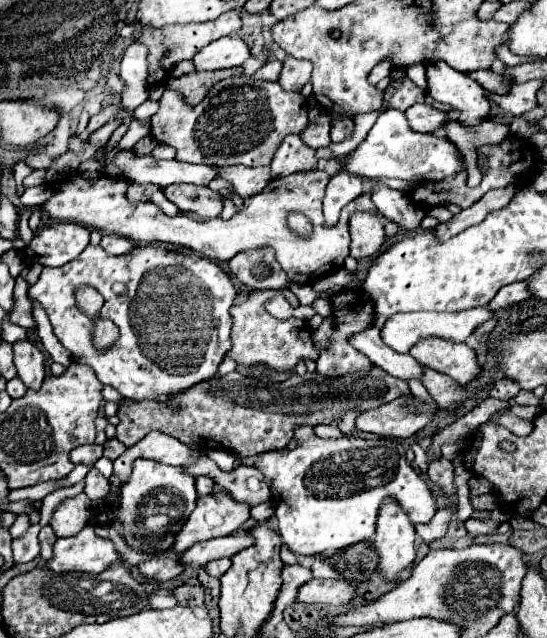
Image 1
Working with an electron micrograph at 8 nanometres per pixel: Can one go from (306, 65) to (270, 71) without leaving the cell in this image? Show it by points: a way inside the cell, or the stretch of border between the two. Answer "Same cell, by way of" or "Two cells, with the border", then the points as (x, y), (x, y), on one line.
Two cells, with the border (271, 59), (280, 60), (280, 62), (284, 63), (282, 73), (280, 74), (279, 83)

